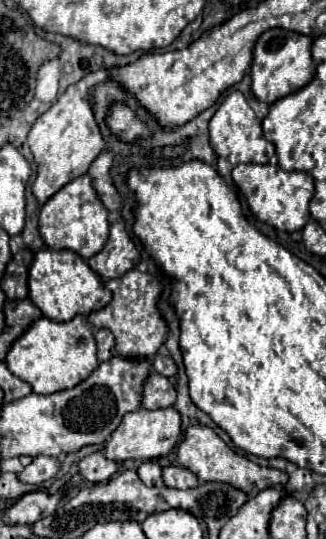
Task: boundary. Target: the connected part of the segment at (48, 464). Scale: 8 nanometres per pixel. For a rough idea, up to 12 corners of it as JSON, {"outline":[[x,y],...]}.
{"outline":[[36,456],[18,480],[38,486],[58,472],[58,462],[48,456]]}

